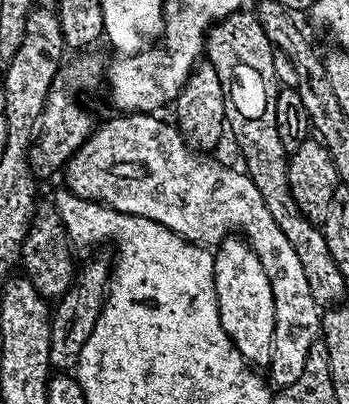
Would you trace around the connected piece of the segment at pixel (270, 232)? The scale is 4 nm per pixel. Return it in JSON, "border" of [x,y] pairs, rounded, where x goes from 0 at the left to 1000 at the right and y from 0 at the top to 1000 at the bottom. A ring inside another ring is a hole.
{"border":[[[350,277],[335,287],[341,292],[315,292],[295,312],[292,304],[272,309],[258,344],[189,403],[186,458],[203,478],[252,490],[261,500],[289,500],[350,530],[384,530],[393,540],[456,550],[470,564],[564,609],[622,611],[673,574],[702,589],[745,634],[745,653],[756,653],[756,673],[768,673],[768,693],[779,703],[785,861],[774,871],[771,943],[797,960],[848,950],[848,941],[860,941],[860,928],[871,923],[871,891],[883,891],[894,851],[914,844],[923,777],[914,748],[894,733],[894,713],[883,713],[883,683],[871,683],[860,634],[848,634],[848,614],[837,614],[825,584],[779,540],[768,505],[756,505],[756,485],[745,485],[745,465],[734,465],[713,431],[691,418],[668,421],[636,401],[610,401],[602,394],[610,389],[587,379],[547,371],[521,344],[521,324],[507,309],[487,304],[484,312],[430,277]]]}

